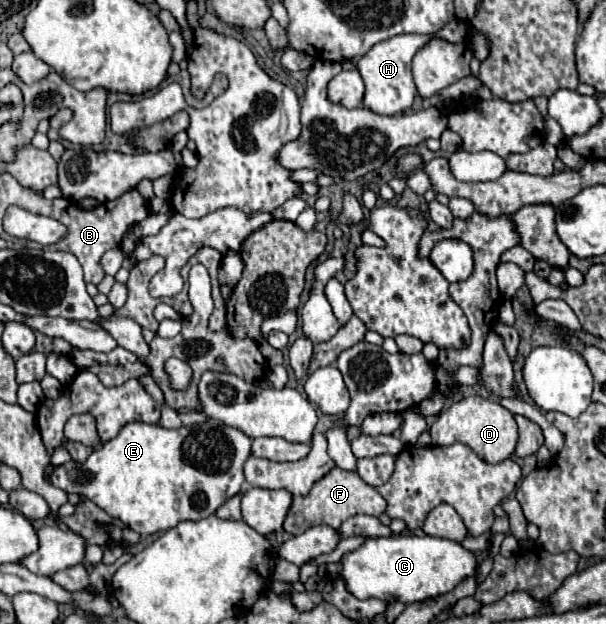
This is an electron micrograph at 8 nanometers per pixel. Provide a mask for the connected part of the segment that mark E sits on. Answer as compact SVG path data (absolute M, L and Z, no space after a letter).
M208 420L204 424L184 426L176 430L168 430L158 424L130 422L120 430L116 438L96 448L84 464L68 462L68 466L54 468L50 482L64 492L78 492L80 496L90 498L108 516L120 518L140 536L148 536L170 530L180 520L202 520L206 516L212 516L230 496L238 494L244 484L242 468L246 458L250 456L250 446L252 440L244 432L218 420Z

